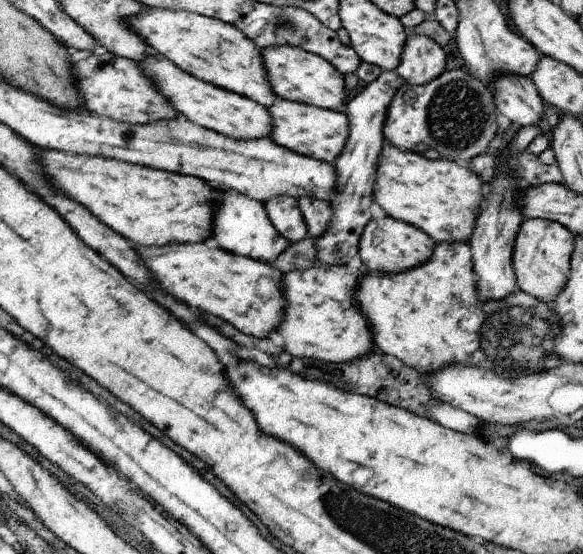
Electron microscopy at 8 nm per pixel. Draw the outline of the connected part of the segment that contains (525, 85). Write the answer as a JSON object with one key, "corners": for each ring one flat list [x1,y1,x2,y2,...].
{"corners":[[507,74,491,85,494,103,505,122,512,125,515,132,526,126,537,126,547,106,539,96,530,77]]}

